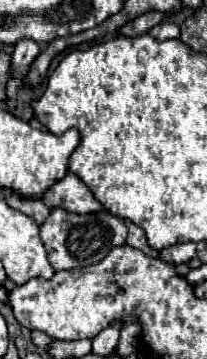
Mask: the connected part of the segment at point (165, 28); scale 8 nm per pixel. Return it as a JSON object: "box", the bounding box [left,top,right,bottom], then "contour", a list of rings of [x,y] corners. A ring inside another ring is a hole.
{"box":[148,21,180,41],"contour":[[[162,21],[158,25],[154,25],[150,31],[148,31],[154,39],[158,41],[166,41],[166,39],[178,39],[180,37],[180,27],[170,23],[170,21]]]}

